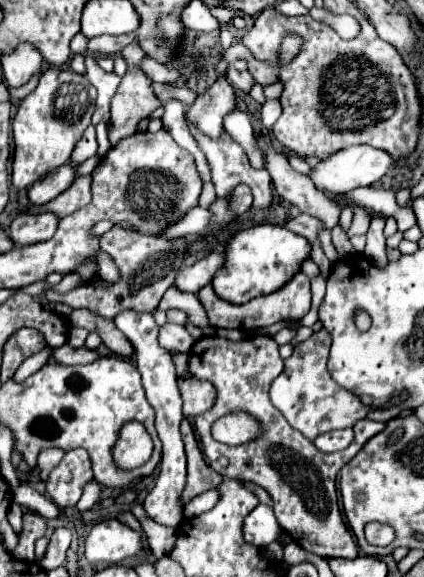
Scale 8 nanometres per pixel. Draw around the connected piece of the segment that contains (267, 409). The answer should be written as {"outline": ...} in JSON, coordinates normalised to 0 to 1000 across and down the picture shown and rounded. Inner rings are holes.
{"outline":[[[483,581],[465,588],[446,612],[446,646],[465,657],[493,660],[512,678],[502,705],[474,719],[460,719],[455,730],[460,750],[474,768],[474,782],[517,823],[592,834],[630,847],[644,865],[644,886],[658,910],[715,951],[767,969],[833,969],[842,962],[842,945],[800,889],[790,830],[804,809],[818,806],[851,782],[851,775],[875,757],[884,757],[884,750],[899,750],[908,744],[908,733],[875,726],[837,733],[833,768],[795,785],[762,785],[743,778],[743,771],[710,750],[705,764],[696,764],[696,744],[677,737],[667,716],[658,716],[658,709],[649,709],[634,695],[639,660],[663,643],[667,622],[658,615],[658,598],[630,581],[601,581],[568,591],[545,591],[517,581]],[[568,709],[578,716],[592,716],[616,733],[620,750],[606,761],[568,771],[531,771],[507,764],[498,754],[498,737],[526,719],[559,716]]]}

